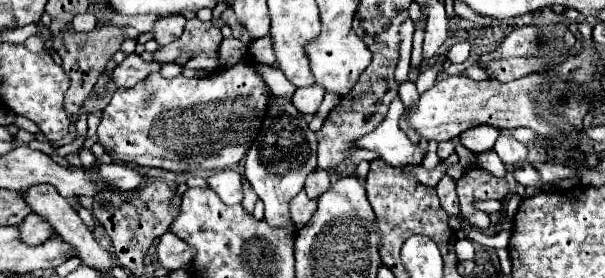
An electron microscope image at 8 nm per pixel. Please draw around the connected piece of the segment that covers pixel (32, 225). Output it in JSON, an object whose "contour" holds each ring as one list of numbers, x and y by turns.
{"contour":[[28,214,22,224,18,226,20,230,20,240,28,246,40,246,50,238,50,230,52,226,46,224,46,220,42,220,38,214]]}

